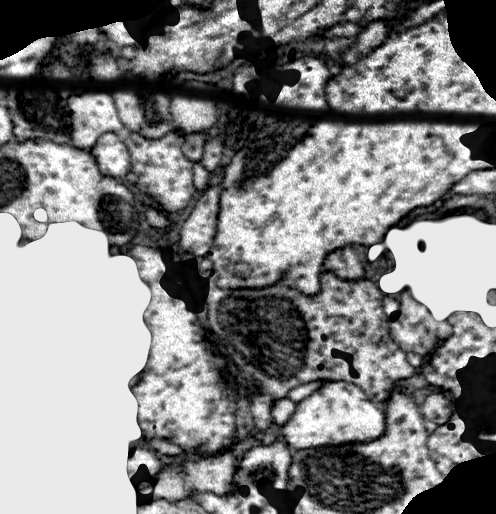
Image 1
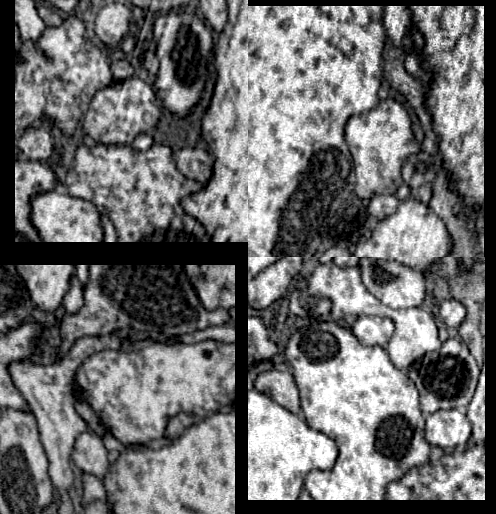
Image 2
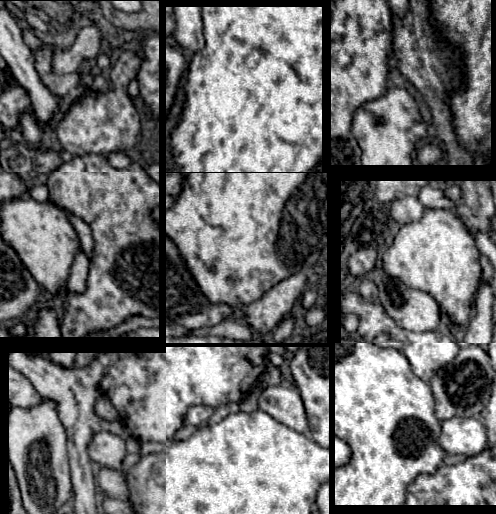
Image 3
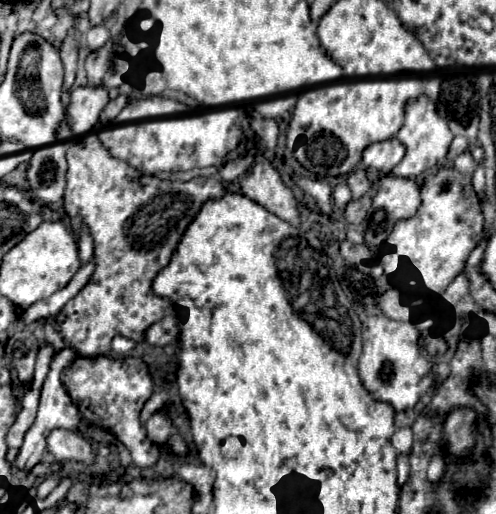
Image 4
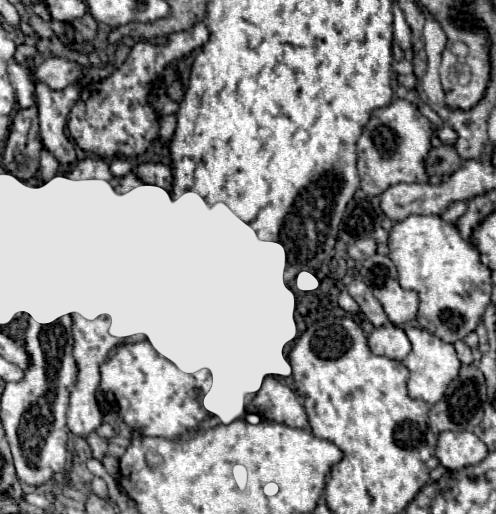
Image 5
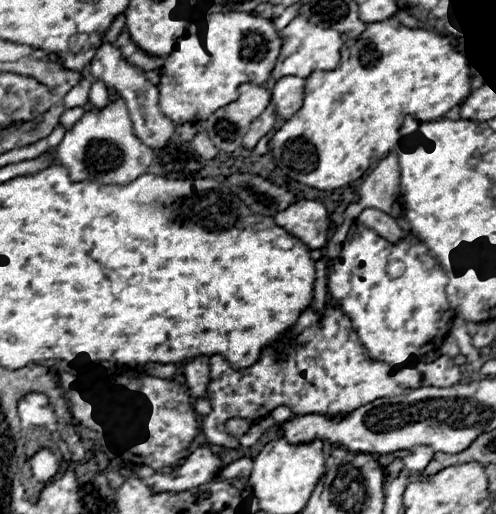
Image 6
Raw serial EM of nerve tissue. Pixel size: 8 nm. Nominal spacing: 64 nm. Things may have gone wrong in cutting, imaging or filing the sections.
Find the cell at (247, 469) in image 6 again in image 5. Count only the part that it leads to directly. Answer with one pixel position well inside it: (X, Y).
(49, 165)

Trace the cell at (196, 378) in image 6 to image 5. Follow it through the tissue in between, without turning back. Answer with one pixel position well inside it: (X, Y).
(159, 176)

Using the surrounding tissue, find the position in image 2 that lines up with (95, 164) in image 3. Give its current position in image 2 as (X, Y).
(116, 147)

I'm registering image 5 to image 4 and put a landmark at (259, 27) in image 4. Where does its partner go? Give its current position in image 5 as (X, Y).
(263, 501)

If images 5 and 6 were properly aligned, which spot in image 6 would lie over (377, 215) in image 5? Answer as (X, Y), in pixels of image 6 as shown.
(171, 145)

